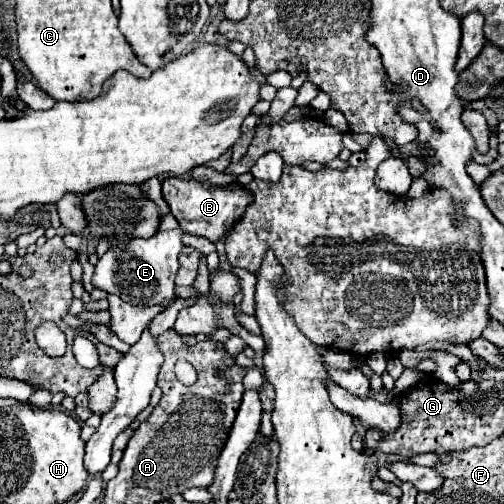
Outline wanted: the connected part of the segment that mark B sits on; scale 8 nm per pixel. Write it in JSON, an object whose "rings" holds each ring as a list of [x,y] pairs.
{"rings":[[[165,178],[163,180],[163,198],[171,208],[171,214],[177,218],[179,226],[187,234],[205,236],[211,242],[221,240],[227,232],[241,220],[245,208],[251,204],[251,194],[241,184],[231,186],[205,186],[197,180],[183,180],[183,178]]]}

